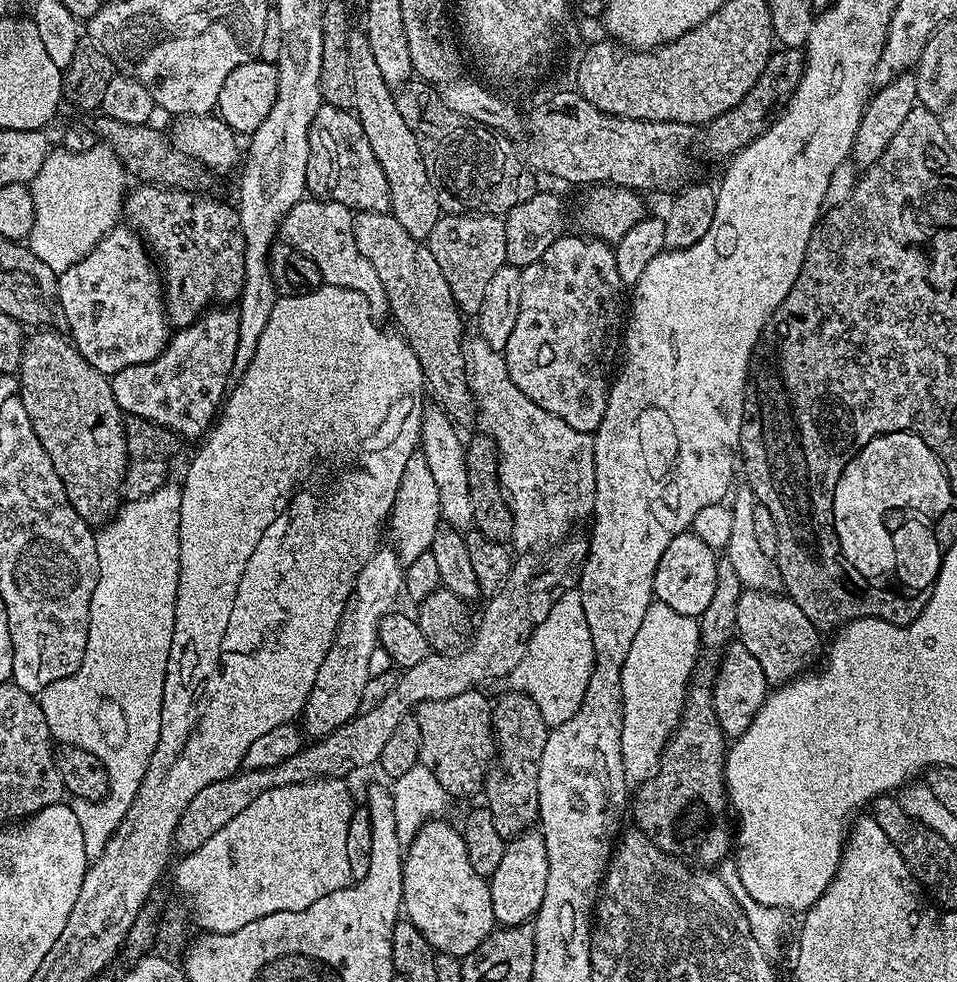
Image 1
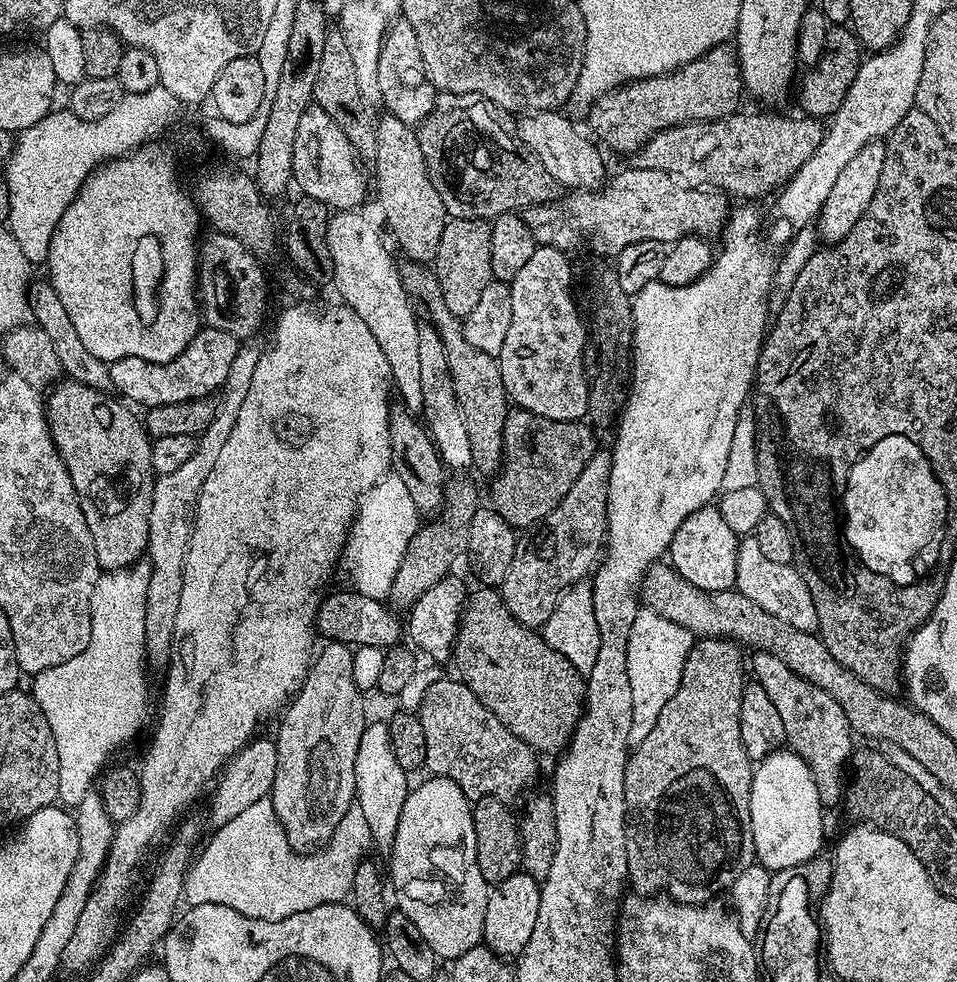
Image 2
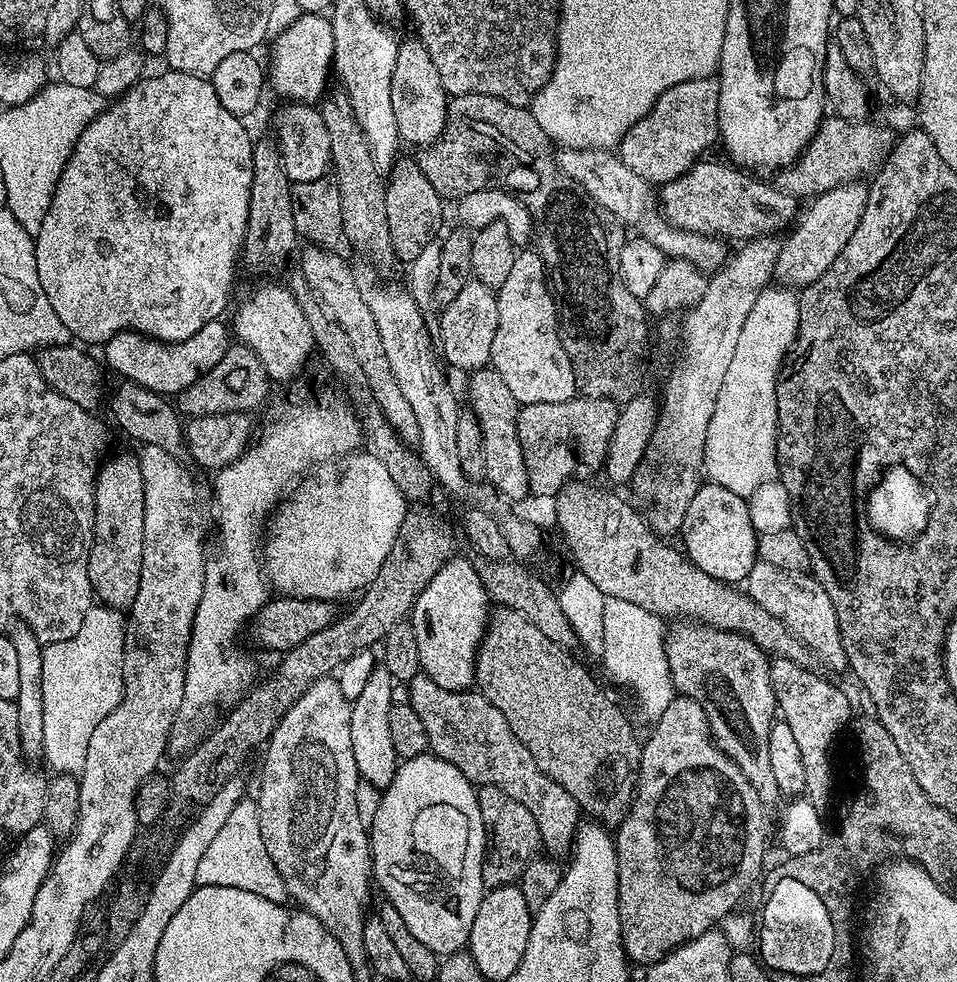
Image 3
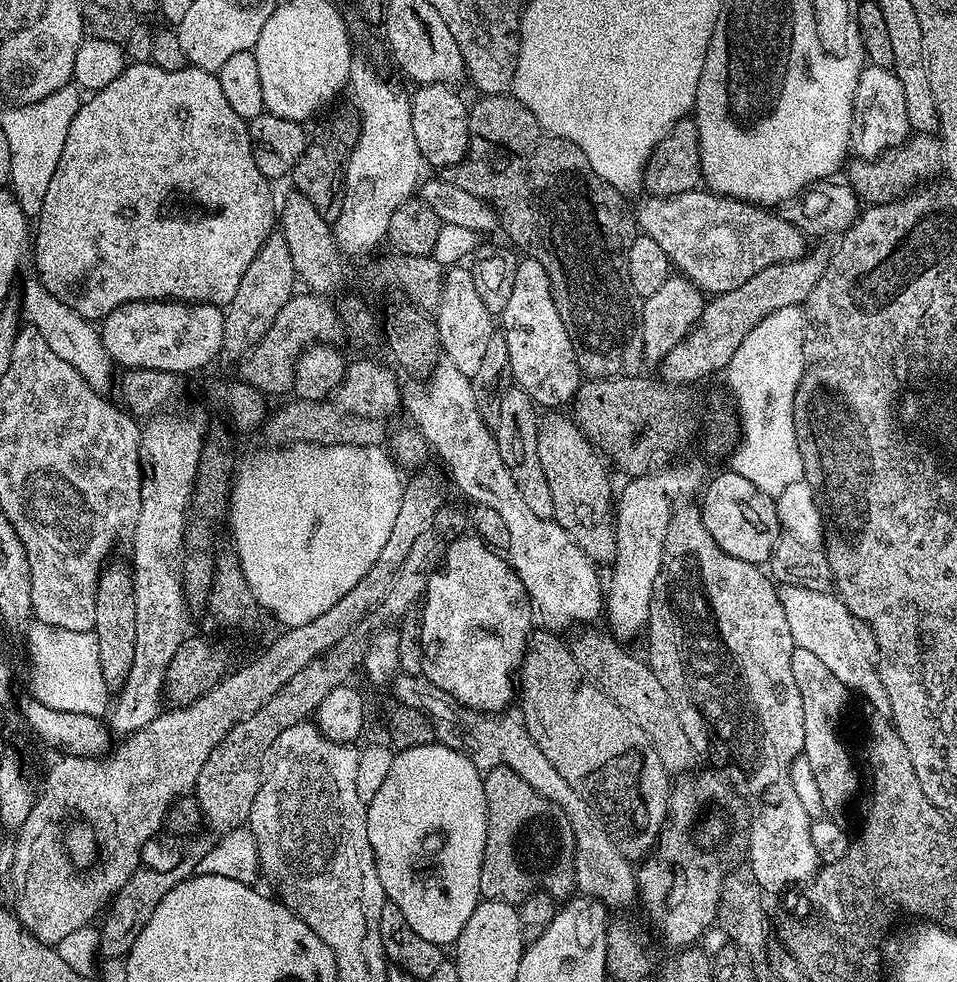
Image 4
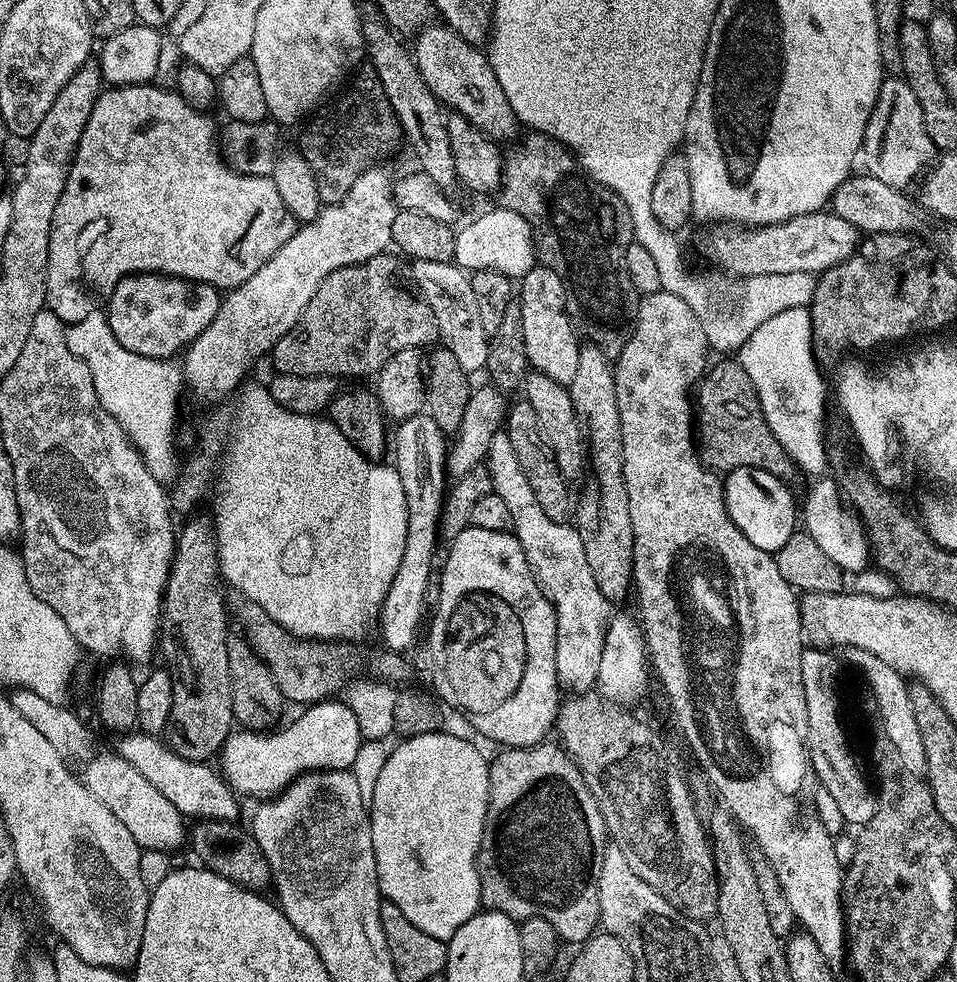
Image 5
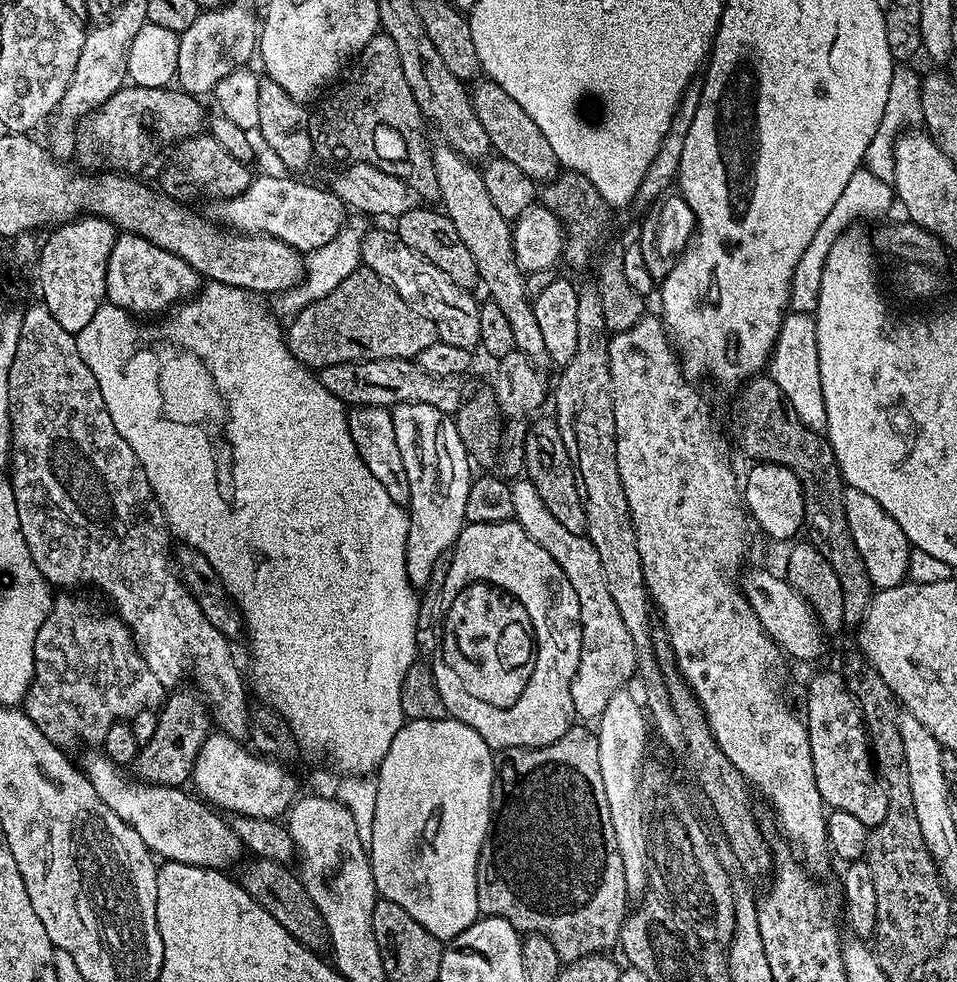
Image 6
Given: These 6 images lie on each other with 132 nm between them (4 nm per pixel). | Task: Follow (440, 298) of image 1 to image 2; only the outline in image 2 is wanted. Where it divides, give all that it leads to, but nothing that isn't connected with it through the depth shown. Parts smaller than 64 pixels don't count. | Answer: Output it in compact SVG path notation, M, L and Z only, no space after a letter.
M415 262L405 263L404 266L408 275L408 281L404 283L405 290L408 291L409 297L417 301L424 300L425 306L428 307L427 319L439 332L444 343L450 378L453 379L454 394L460 404L461 416L470 440L470 451L473 455L471 467L480 471L485 478L491 477L500 471L504 462L502 430L510 407L508 395L502 386L500 361L490 354L482 354L482 350L474 350L474 346L466 342L461 317L450 314L450 310L446 310L446 302L442 302L442 294L436 277L427 267Z

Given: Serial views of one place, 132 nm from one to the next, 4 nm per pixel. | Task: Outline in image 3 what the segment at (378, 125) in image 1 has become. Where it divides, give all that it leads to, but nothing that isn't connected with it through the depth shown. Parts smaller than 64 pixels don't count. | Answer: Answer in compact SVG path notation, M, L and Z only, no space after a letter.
M397 159L390 168L384 193L386 194L386 223L390 226L392 252L397 261L419 261L422 249L437 239L436 231L440 228L440 219L444 216L445 201L435 192L434 187L422 174L417 161Z

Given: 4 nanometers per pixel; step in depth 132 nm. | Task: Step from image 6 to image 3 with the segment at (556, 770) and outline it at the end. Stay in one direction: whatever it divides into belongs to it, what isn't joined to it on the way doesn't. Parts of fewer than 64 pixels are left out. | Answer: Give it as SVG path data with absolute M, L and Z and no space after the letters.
M479 785L476 793L478 810L482 810L484 823L484 861L482 862L482 878L485 889L501 888L507 884L516 884L530 861L541 855L542 845L538 822L534 822L534 814L522 806L522 802L514 802L510 794L506 794L498 786Z

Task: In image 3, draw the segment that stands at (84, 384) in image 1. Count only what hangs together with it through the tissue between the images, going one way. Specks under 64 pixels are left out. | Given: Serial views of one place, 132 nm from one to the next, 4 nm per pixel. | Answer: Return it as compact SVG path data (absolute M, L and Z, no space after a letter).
M120 452L112 461L96 473L96 493L94 494L94 534L92 549L88 555L90 586L95 599L103 607L117 610L131 609L134 598L138 598L138 582L142 582L142 538L144 537L144 487L142 486L142 466L139 455Z

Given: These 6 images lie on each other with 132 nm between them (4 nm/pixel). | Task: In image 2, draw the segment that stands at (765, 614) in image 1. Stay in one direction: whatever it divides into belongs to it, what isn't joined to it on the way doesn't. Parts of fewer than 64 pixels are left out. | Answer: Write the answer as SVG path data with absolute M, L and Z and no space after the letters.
M753 651L750 656L750 672L754 675L755 683L766 690L770 702L778 709L778 718L782 718L785 741L791 751L801 756L814 778L814 786L818 788L818 798L825 809L841 803L842 793L846 788L846 765L854 751L854 733L842 706L826 694L818 686L806 682L782 658L769 652Z

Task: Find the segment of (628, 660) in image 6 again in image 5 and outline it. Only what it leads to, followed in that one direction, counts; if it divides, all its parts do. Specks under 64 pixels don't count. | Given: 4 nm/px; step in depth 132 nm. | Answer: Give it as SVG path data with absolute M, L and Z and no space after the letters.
M507 431L496 432L489 442L486 467L492 479L492 491L506 502L512 519L511 531L518 538L522 550L526 554L526 562L536 577L544 595L552 602L556 612L556 678L565 689L576 694L584 694L596 688L598 666L602 663L602 646L606 646L606 630L610 619L610 602L598 590L598 582L594 582L594 574L590 574L590 562L586 562L583 535L572 529L571 523L559 524L554 518L546 518L546 510L538 506L538 498L534 498L534 490L530 490L530 482L526 482L526 474L522 474L522 466L514 455L514 446L510 446Z

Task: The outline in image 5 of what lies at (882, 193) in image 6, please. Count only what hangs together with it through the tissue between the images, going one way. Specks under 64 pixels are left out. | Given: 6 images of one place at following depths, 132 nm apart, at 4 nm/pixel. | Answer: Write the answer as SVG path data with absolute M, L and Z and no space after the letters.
M650 198L646 202L646 214L641 220L632 222L633 243L649 251L660 275L661 291L675 294L686 302L706 333L709 349L720 353L718 355L737 353L746 339L767 319L785 310L808 308L811 305L817 281L813 273L762 274L742 278L717 271L692 272L686 266L677 233L666 230L655 217Z

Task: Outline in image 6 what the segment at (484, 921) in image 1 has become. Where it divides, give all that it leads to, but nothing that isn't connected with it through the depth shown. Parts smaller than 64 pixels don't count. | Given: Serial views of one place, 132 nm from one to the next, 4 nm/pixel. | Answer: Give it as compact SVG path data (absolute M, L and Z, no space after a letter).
M445 718L443 720L410 720L401 726L398 734L394 734L394 742L390 742L390 750L386 750L386 758L382 758L380 767L374 776L376 782L376 805L374 806L374 830L372 840L366 845L368 859L372 862L372 873L376 883L376 891L383 899L398 902L410 918L422 922L430 934L434 934L441 942L454 939L462 930L466 930L480 916L478 910L478 890L476 889L476 867L484 839L492 827L492 797L496 783L496 761L493 749L481 738L478 730L466 726L460 720Z

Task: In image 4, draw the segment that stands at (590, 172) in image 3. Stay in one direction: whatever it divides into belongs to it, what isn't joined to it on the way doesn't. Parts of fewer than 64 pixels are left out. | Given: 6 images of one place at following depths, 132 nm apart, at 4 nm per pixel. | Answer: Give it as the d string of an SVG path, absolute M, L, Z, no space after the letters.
M695 188L690 191L683 192L682 194L672 196L648 196L647 199L642 201L638 208L634 210L634 218L637 227L641 230L641 233L645 236L653 238L654 242L661 246L662 250L666 251L668 259L672 261L673 267L679 270L681 275L685 275L689 280L692 280L697 287L708 294L720 295L724 292L734 290L737 286L742 286L748 278L752 278L755 274L758 274L761 270L766 270L769 266L777 265L778 262L790 262L794 258L802 257L808 250L808 242L805 233L798 231L792 223L786 222L783 215L779 213L772 214L769 209L762 207L761 205L746 203L744 200L730 199L726 196L718 196L713 192L709 192L704 188Z

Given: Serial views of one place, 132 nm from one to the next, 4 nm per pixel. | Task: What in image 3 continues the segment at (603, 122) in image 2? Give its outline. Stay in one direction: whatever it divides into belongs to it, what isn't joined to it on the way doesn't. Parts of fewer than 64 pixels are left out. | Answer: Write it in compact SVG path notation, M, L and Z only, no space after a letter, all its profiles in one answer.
M707 76L690 82L678 82L678 86L670 86L654 102L654 106L630 130L620 139L618 155L625 166L634 170L635 174L653 186L669 184L671 180L677 180L682 174L686 174L701 159L700 156L713 143L720 139L720 127L718 126L718 94L720 93L719 79Z

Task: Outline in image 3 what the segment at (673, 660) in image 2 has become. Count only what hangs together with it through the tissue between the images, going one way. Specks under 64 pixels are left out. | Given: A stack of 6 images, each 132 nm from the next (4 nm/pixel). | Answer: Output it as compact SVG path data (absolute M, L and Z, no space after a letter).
M605 597L605 610L603 622L604 632L604 651L602 661L609 674L616 678L620 683L626 684L636 694L636 698L649 719L655 720L662 714L663 710L669 706L673 697L676 695L675 688L672 686L670 678L668 660L665 658L664 638L666 626L663 619L648 610L637 606L634 602L627 602L622 598Z

